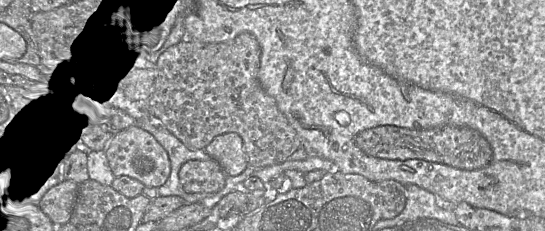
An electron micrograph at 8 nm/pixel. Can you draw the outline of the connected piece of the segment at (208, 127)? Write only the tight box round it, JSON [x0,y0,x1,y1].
[146,33,303,168]

